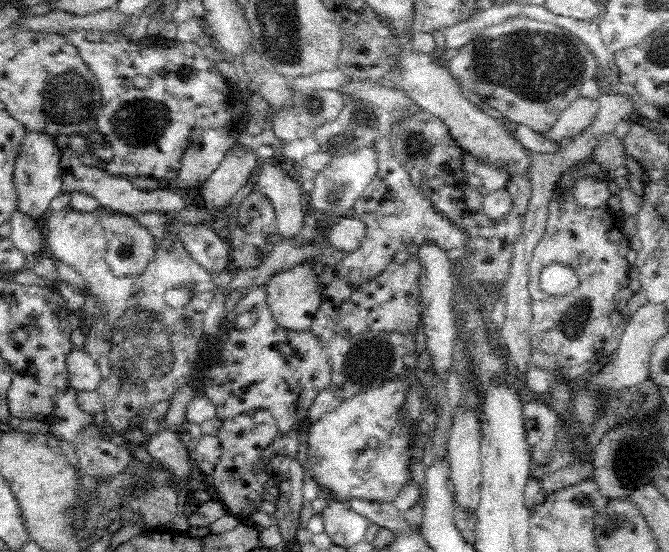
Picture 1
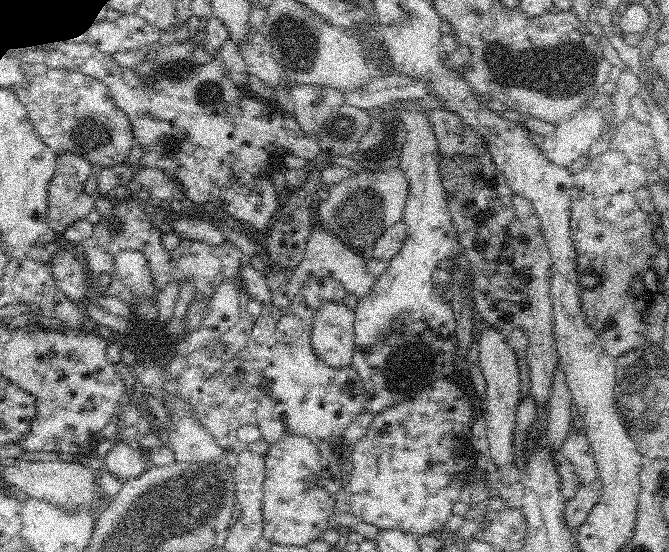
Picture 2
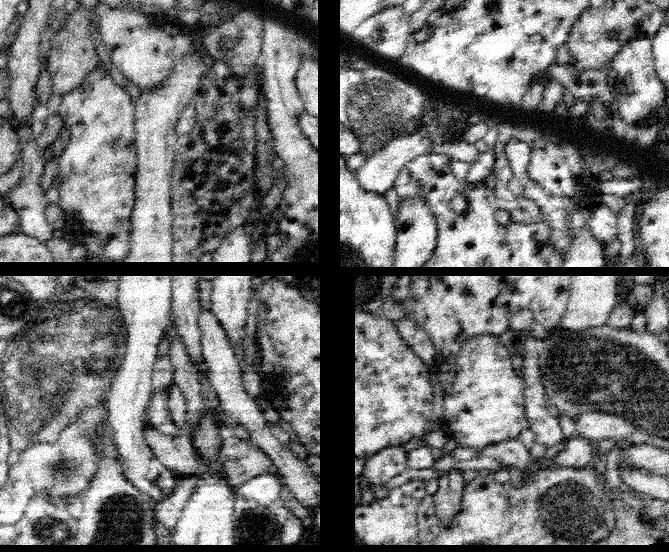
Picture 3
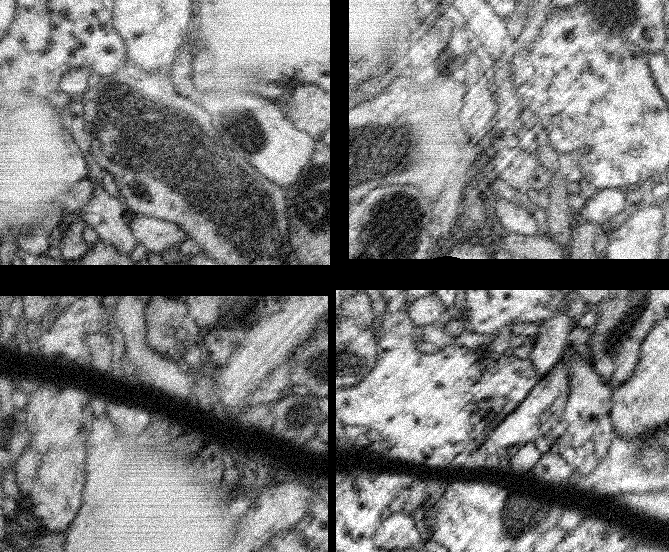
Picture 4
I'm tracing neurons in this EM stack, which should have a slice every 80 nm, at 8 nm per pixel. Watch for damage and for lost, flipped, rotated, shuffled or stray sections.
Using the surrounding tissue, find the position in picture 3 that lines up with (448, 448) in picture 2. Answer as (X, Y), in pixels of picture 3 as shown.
(292, 367)

